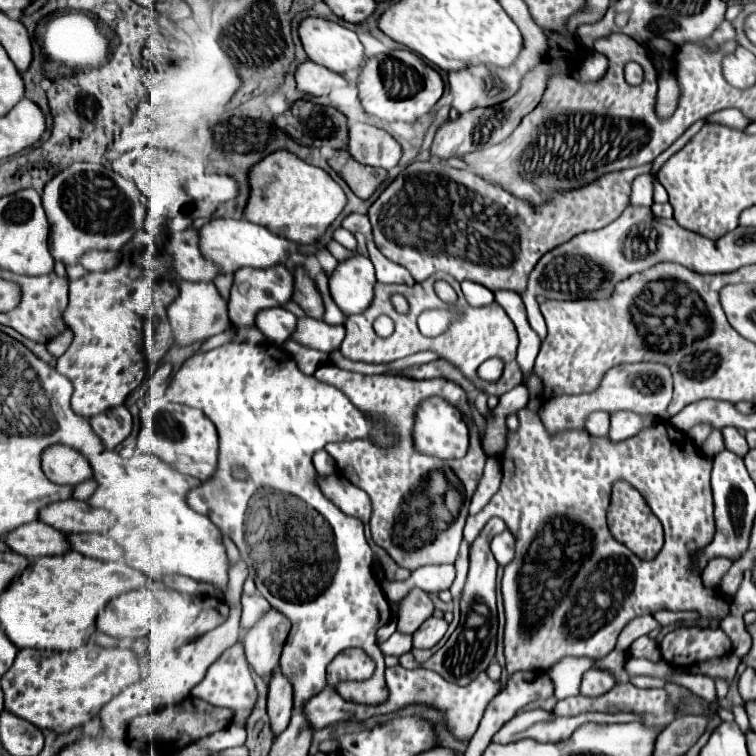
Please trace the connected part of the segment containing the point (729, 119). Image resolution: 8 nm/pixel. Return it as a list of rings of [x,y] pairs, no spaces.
[[[726,108],[726,110],[718,110],[716,114],[710,114],[706,118],[708,124],[722,124],[722,126],[728,126],[728,128],[734,128],[734,130],[744,130],[750,122],[748,118],[742,116],[740,110],[734,110],[734,108]]]

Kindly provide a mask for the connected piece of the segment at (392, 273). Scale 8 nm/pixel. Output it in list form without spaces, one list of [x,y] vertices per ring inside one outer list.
[[[372,238],[366,240],[366,248],[368,248],[370,260],[372,260],[374,268],[376,268],[376,278],[378,278],[378,282],[398,282],[398,284],[408,284],[408,286],[414,284],[414,280],[410,278],[410,272],[408,272],[406,268],[398,266],[398,264],[392,264],[390,260],[386,260],[386,258],[378,252],[378,248],[376,248],[376,244],[374,244]]]

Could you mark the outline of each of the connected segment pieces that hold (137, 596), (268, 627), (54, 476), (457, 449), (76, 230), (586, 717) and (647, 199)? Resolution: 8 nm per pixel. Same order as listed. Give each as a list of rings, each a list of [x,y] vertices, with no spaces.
[[[148,588],[120,594],[112,598],[104,614],[100,614],[100,622],[96,622],[98,632],[104,632],[118,640],[146,636],[152,610],[154,610],[154,596]]]
[[[272,608],[242,638],[246,648],[246,660],[264,682],[270,682],[270,676],[278,668],[280,652],[288,630],[290,622]]]
[[[52,446],[42,456],[42,470],[46,478],[60,486],[76,486],[92,478],[88,460],[68,446]]]
[[[426,398],[426,402],[420,402],[420,406],[416,408],[412,438],[414,438],[414,446],[418,452],[426,456],[450,460],[450,458],[462,458],[468,452],[470,434],[468,434],[468,426],[460,410],[456,410],[444,398]]]
[[[70,164],[44,186],[42,204],[50,222],[50,254],[64,264],[76,264],[92,248],[120,250],[144,228],[146,218],[136,184],[102,164]]]
[[[542,708],[518,712],[512,720],[508,720],[500,732],[496,732],[496,738],[492,742],[508,744],[524,738],[532,738],[538,742],[560,742],[570,738],[570,734],[584,722],[632,722],[642,720],[640,714],[632,712],[620,712],[620,714],[604,714],[604,712],[588,712],[568,718],[556,718],[552,712],[546,712]]]
[[[642,174],[632,184],[630,204],[652,206],[652,194],[654,194],[654,176],[652,174]]]

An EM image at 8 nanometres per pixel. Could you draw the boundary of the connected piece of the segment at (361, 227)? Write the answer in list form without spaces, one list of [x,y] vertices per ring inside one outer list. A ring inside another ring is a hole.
[[[348,214],[344,220],[342,220],[342,226],[346,230],[350,230],[352,234],[356,232],[362,232],[364,236],[370,236],[372,230],[370,230],[370,220],[366,214]]]

